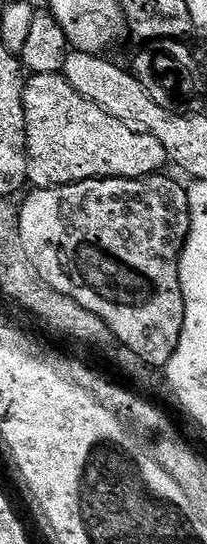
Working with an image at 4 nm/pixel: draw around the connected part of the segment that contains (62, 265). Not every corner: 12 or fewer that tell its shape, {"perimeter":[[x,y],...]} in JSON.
{"perimeter":[[186,186],[34,188],[41,282],[168,366],[185,318]]}

